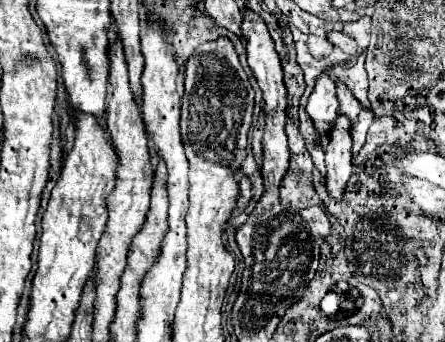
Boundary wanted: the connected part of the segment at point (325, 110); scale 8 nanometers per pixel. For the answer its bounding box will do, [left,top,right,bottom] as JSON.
[305,74,339,138]

